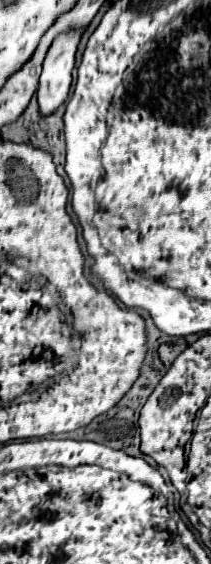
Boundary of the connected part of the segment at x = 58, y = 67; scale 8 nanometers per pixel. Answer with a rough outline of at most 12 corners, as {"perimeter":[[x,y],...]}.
{"perimeter":[[81,33],[59,35],[45,57],[39,111],[67,99]]}

